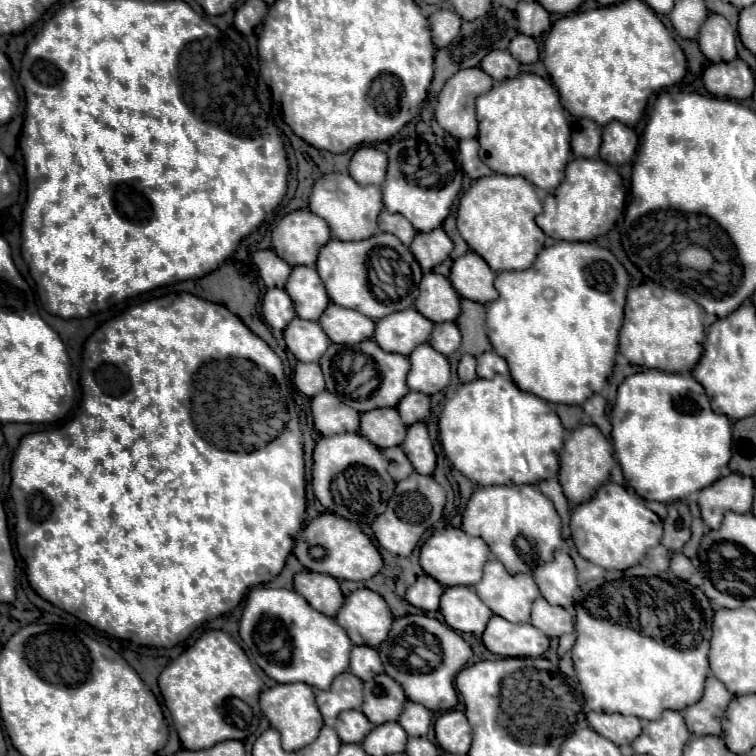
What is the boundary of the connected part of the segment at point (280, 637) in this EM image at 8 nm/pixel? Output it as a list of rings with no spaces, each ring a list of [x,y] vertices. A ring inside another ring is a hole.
[[[252,588],[240,618],[240,638],[250,648],[256,664],[276,682],[306,682],[314,688],[328,690],[332,680],[348,670],[348,658],[352,650],[352,640],[344,628],[336,624],[334,618],[316,612],[296,590],[286,588]]]

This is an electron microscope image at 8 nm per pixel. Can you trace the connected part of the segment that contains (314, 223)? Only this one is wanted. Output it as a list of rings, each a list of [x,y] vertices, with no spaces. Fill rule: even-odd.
[[[308,210],[286,214],[272,230],[272,248],[290,266],[316,266],[320,248],[330,240],[328,224]]]

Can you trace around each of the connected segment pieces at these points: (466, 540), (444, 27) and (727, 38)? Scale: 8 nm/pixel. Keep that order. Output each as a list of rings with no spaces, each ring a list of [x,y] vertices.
[[[446,528],[442,532],[432,534],[420,548],[420,566],[428,576],[446,586],[474,586],[482,578],[482,566],[488,560],[490,550],[484,540],[468,536],[460,528]]]
[[[438,10],[430,16],[432,42],[436,48],[448,46],[460,34],[462,18],[454,10]]]
[[[710,14],[702,24],[698,44],[710,62],[728,62],[736,58],[736,32],[720,14]]]

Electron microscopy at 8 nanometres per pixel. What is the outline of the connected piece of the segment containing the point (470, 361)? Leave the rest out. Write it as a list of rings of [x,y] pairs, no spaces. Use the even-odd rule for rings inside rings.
[[[464,354],[460,358],[458,378],[460,378],[460,382],[472,382],[472,380],[476,380],[476,358],[474,356]]]

